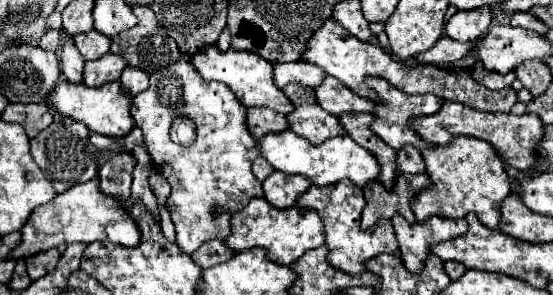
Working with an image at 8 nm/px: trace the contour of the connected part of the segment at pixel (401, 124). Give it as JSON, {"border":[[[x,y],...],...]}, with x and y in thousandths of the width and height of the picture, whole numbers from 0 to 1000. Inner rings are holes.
{"border":[[[664,261],[660,275],[689,336],[689,349],[682,349],[682,369],[678,369],[678,410],[671,424],[675,451],[682,451],[696,485],[703,485],[703,498],[711,498],[714,512],[722,512],[725,498],[732,492],[747,492],[754,498],[758,512],[769,512],[772,498],[790,498],[790,485],[776,485],[769,471],[761,471],[758,458],[750,458],[750,444],[743,444],[743,403],[758,397],[758,390],[783,390],[797,369],[801,356],[801,336],[783,322],[783,315],[769,315],[769,322],[736,322],[722,302],[714,302],[707,281],[700,281],[696,268],[685,268],[685,261]]]}

